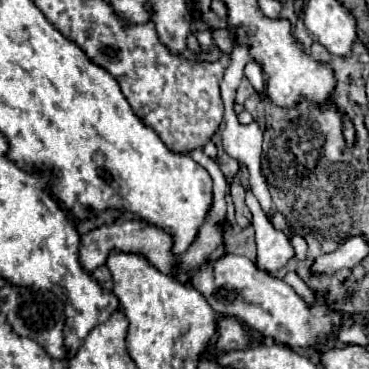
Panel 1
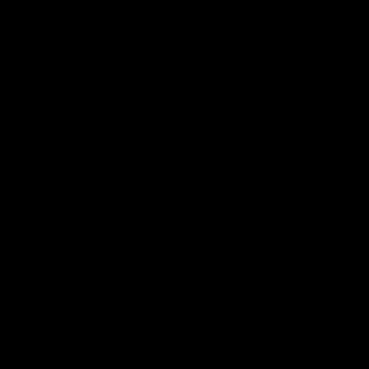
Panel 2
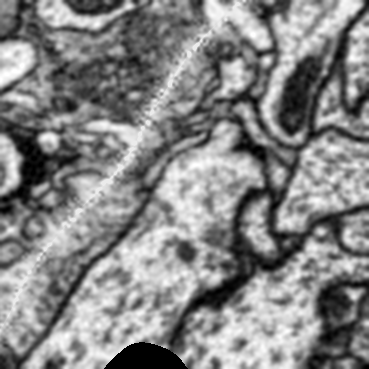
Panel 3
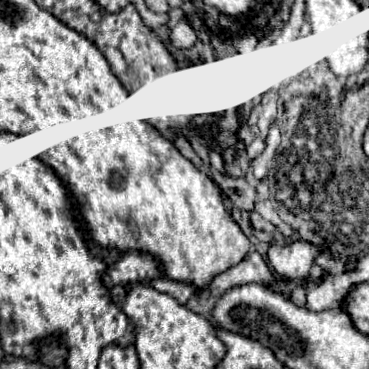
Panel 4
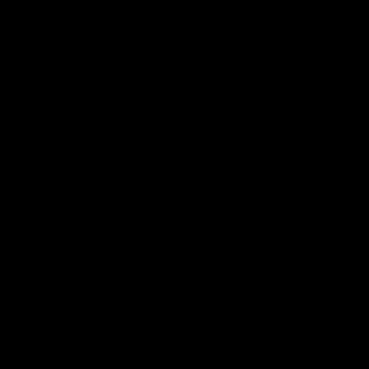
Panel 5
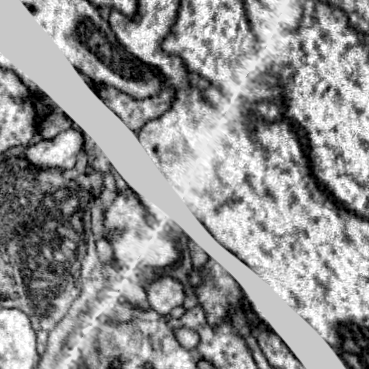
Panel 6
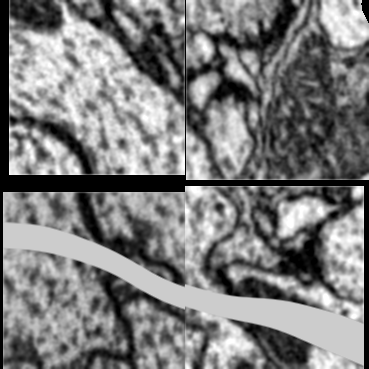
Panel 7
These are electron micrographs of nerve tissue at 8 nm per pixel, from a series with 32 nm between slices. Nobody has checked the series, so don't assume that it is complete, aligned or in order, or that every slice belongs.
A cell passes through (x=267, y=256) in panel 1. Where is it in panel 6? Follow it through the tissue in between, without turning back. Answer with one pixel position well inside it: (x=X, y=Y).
(x=61, y=151)

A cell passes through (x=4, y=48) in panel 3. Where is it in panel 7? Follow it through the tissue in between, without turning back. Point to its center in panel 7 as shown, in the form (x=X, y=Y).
(x=346, y=16)

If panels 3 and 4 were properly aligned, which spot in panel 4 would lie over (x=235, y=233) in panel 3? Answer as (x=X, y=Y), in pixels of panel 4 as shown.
(x=133, y=243)

